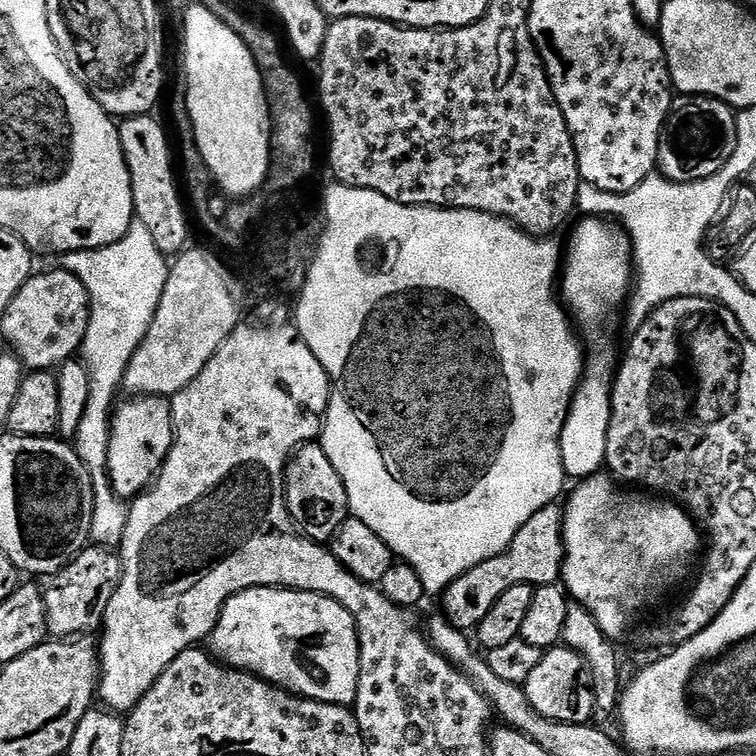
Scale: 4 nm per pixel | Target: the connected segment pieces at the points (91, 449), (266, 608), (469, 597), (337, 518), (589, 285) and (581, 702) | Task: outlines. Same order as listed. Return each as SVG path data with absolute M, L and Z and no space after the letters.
M139 222L133 223L122 239L101 248L83 248L59 257L59 267L74 274L86 286L92 303L90 322L86 330L82 361L88 368L90 394L86 410L74 437L78 458L90 470L94 482L94 522L92 540L100 546L116 546L124 536L129 505L112 485L109 472L112 417L117 407L116 395L121 395L124 375L130 358L142 346L142 338L154 322L162 290L170 267L169 257L154 242L154 234Z
M251 588L240 592L237 596L231 596L218 618L210 637L210 652L215 659L223 662L227 667L239 668L242 672L251 672L252 675L262 680L275 684L277 688L285 688L295 696L304 696L308 700L317 700L327 704L343 704L352 706L356 703L358 694L358 678L360 677L360 636L356 632L356 619L336 600L329 596L322 596L319 592L299 592L297 588Z
M559 503L548 504L530 522L518 530L514 542L502 554L474 566L462 574L442 594L442 615L454 627L461 630L479 629L482 618L490 614L490 606L510 590L510 586L530 584L554 584L561 579L564 570L564 509Z
M305 446L292 457L287 470L290 479L286 484L288 508L292 518L304 535L317 542L331 541L332 535L349 519L346 486L334 470L326 450L322 446Z
M589 216L581 221L562 256L562 300L577 321L580 319L592 328L604 328L608 319L625 307L634 284L632 238L611 219Z
M557 646L547 649L522 687L534 708L551 720L586 724L596 716L596 689L592 685L592 672L583 655L573 648Z

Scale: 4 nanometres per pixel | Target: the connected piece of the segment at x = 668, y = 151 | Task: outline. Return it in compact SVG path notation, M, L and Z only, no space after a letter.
M677 95L672 101L672 111L664 122L658 150L659 175L675 184L693 184L710 178L730 162L738 146L737 113L726 102L713 96Z

